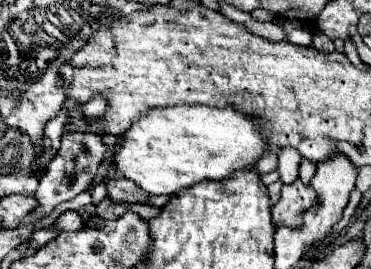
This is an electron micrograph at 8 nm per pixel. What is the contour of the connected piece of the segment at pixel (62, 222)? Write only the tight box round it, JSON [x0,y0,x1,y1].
[53,210,83,232]

